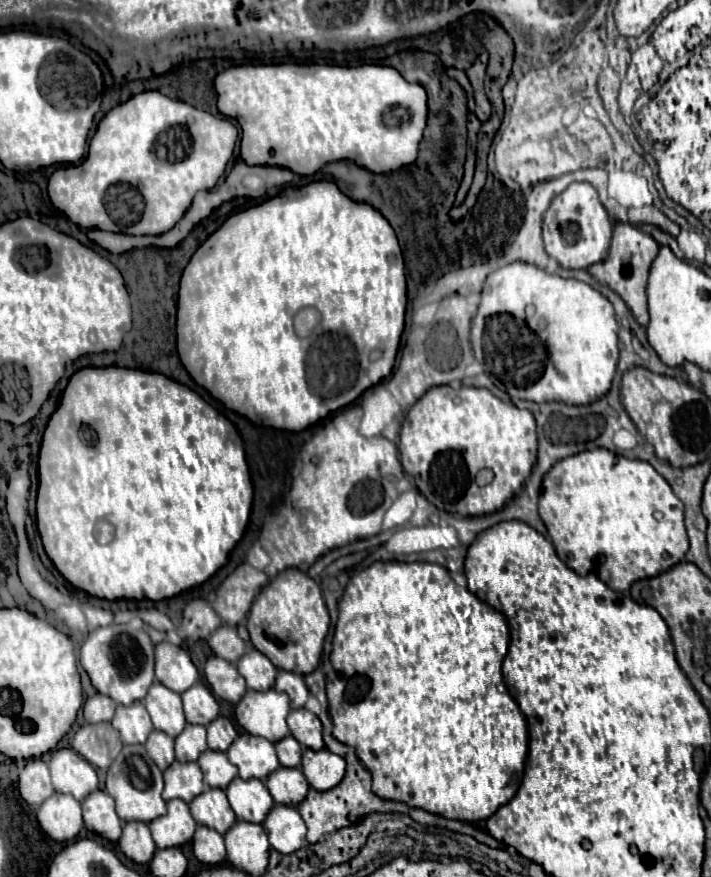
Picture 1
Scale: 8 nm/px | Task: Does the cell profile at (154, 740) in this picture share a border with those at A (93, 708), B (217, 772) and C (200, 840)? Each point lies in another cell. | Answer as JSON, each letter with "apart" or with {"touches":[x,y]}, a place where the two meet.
{"A":"apart","B":"apart","C":"apart"}

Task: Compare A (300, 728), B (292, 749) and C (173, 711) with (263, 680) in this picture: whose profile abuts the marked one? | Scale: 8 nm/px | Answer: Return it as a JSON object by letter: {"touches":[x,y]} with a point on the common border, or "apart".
{"A":"apart","B":"apart","C":"apart"}

